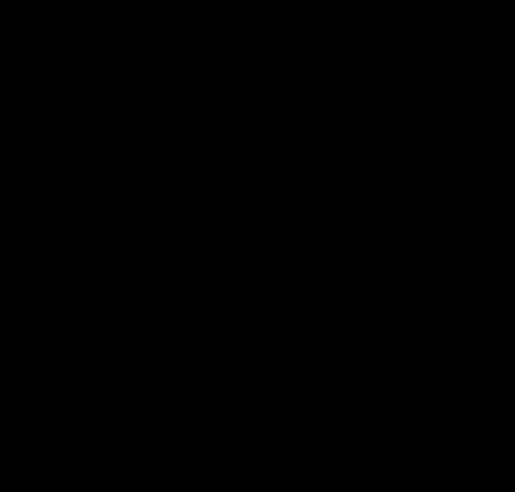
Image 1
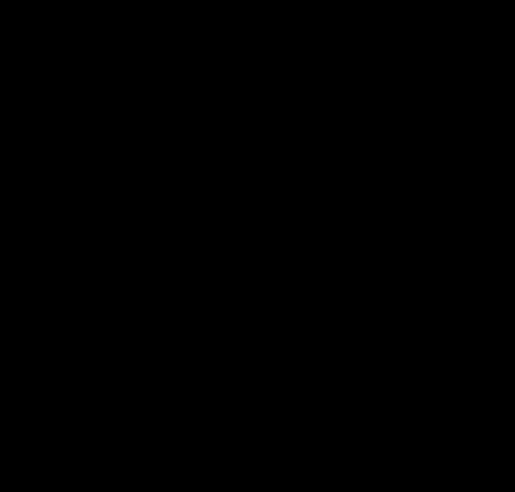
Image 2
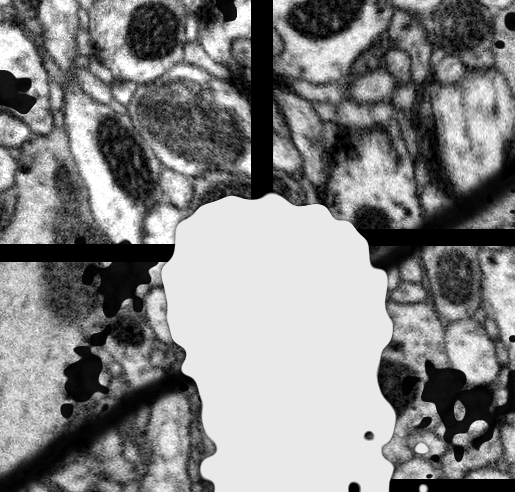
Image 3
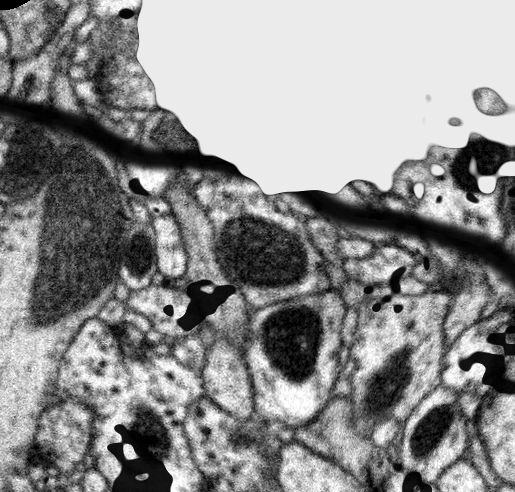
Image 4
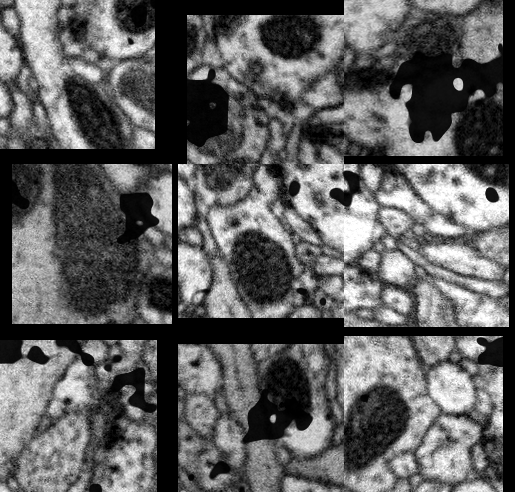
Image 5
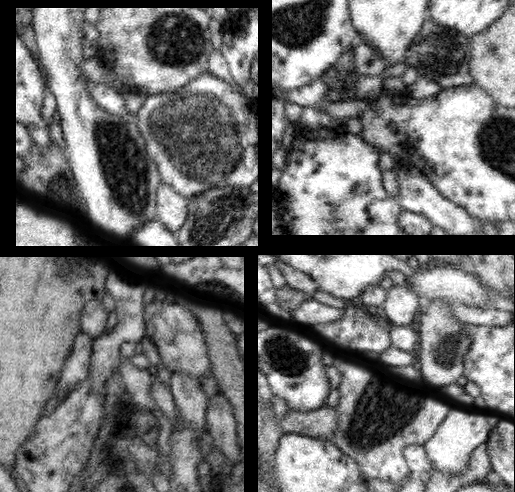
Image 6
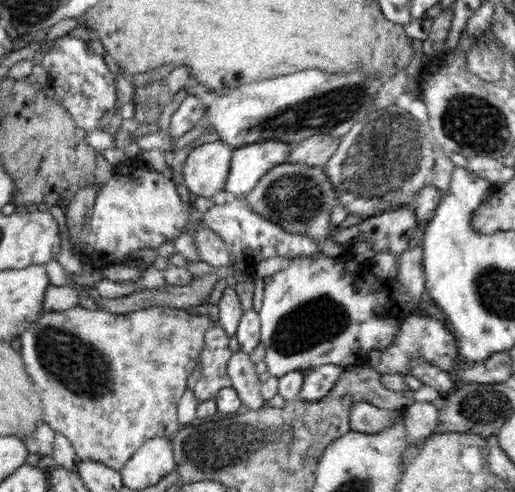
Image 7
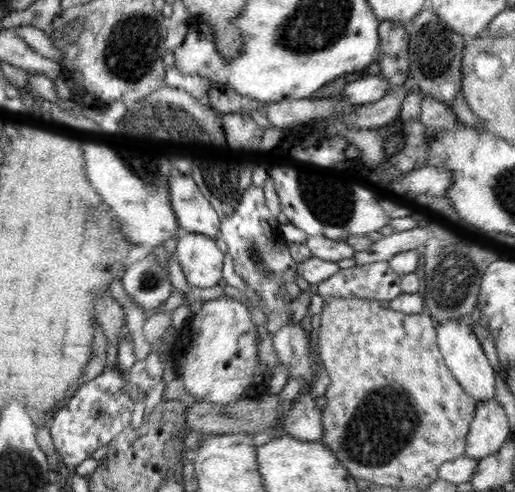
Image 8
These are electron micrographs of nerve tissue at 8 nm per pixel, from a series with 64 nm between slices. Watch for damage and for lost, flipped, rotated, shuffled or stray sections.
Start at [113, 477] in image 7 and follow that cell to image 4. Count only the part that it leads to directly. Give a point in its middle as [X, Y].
[429, 437]

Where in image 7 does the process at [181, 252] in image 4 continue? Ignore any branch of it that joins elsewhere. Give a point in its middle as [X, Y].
[205, 169]

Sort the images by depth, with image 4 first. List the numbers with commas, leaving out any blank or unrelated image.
4, 5, 6, 3, 8, 7

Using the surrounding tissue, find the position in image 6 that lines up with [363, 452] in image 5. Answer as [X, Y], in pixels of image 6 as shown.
[374, 426]

